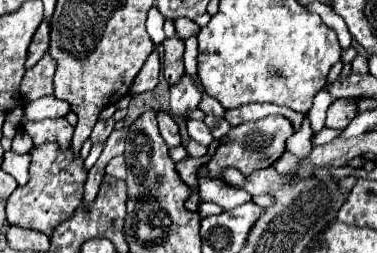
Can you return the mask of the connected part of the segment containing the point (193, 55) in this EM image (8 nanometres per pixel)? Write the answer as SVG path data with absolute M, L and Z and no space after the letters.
M191 36L191 38L185 40L185 68L187 68L187 74L195 78L195 84L205 94L203 84L199 82L199 76L197 76L197 38L195 36Z

